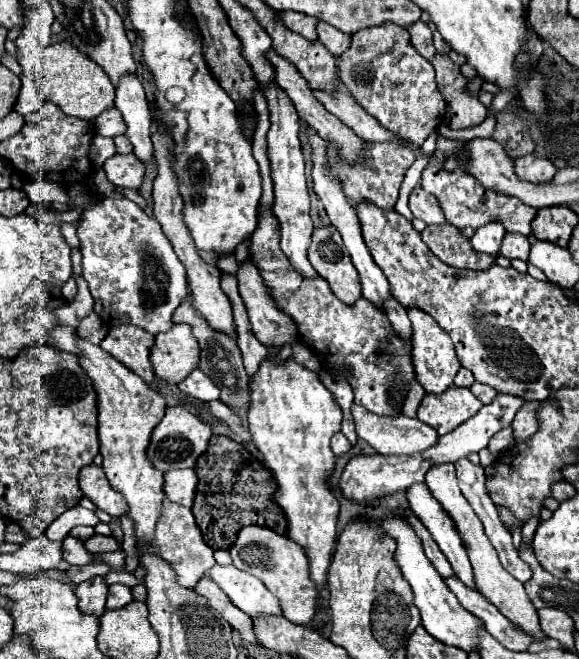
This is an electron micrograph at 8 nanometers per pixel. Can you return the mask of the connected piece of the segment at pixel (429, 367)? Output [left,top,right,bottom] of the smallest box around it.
[408,309,460,395]

